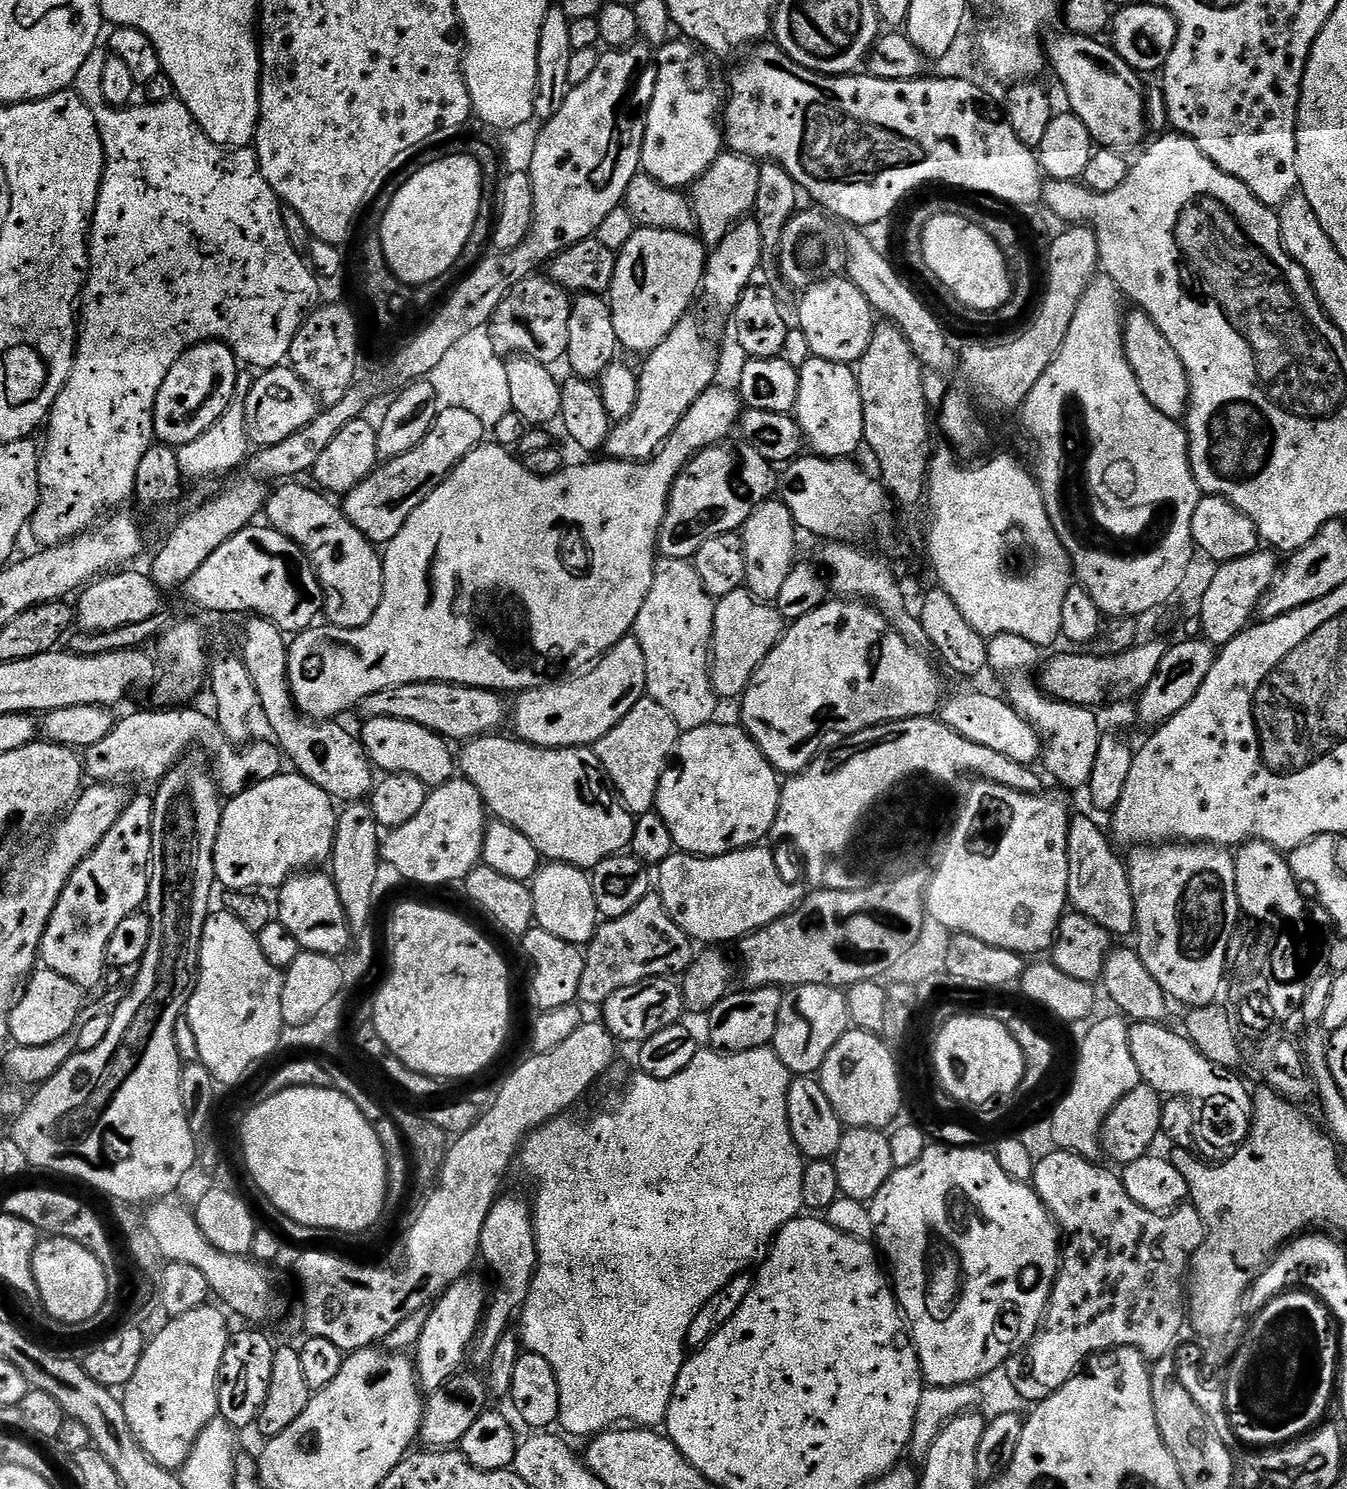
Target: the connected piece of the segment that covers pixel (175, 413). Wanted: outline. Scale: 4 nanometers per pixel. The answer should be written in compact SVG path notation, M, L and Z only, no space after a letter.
M215 338L185 350L178 362L170 366L170 374L166 374L166 382L162 382L158 390L152 419L156 440L178 449L186 442L194 442L198 434L206 434L206 430L210 430L210 426L214 426L214 422L226 414L241 371L236 355L227 344L221 344Z

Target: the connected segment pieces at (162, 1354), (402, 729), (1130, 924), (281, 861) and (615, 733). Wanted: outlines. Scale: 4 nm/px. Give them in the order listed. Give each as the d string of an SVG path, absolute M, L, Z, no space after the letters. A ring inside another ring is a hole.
M207 1303L198 1310L190 1310L190 1314L171 1317L168 1325L153 1340L151 1337L145 1343L142 1362L138 1362L134 1378L130 1378L130 1382L122 1389L126 1422L138 1446L155 1464L169 1470L184 1467L198 1434L202 1434L204 1427L217 1419L220 1410L216 1388L220 1384L220 1363L230 1339L229 1317L219 1307L212 1307L211 1303Z
M370 718L364 720L362 726L358 739L368 759L381 773L414 774L429 790L441 788L457 775L458 760L453 745L434 730L426 730L426 726L418 726L418 722L402 722L402 718Z
M1073 815L1067 830L1067 848L1069 905L1098 922L1109 935L1129 937L1136 927L1133 892L1130 890L1127 865L1114 852L1109 835L1104 834L1090 817Z
M281 774L266 782L258 782L242 794L231 797L220 813L220 829L214 846L216 883L221 889L234 892L249 890L279 890L291 876L305 870L316 870L329 863L336 833L337 805L331 796L314 786L302 775Z
M650 699L639 700L594 746L596 757L608 776L608 783L612 785L620 802L633 818L653 811L658 798L658 784L662 782L662 774L673 763L676 755L676 746L680 742L682 733L680 728L670 718L670 713L658 702Z

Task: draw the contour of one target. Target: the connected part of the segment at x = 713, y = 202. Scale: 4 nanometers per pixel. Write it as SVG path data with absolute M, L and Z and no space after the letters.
M733 152L721 153L714 166L693 185L691 202L695 223L701 241L712 247L725 237L729 229L739 220L751 213L754 200L758 194L759 165L749 157L737 156Z

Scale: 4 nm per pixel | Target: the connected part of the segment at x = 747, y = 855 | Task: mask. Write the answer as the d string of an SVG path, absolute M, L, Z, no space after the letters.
M765 846L739 848L736 852L727 852L721 856L689 856L687 854L673 854L658 865L658 891L670 918L678 925L688 939L693 942L701 940L704 946L724 946L727 940L739 942L753 932L758 932L775 920L781 920L804 899L805 889L791 884L780 873L776 865L776 856Z

